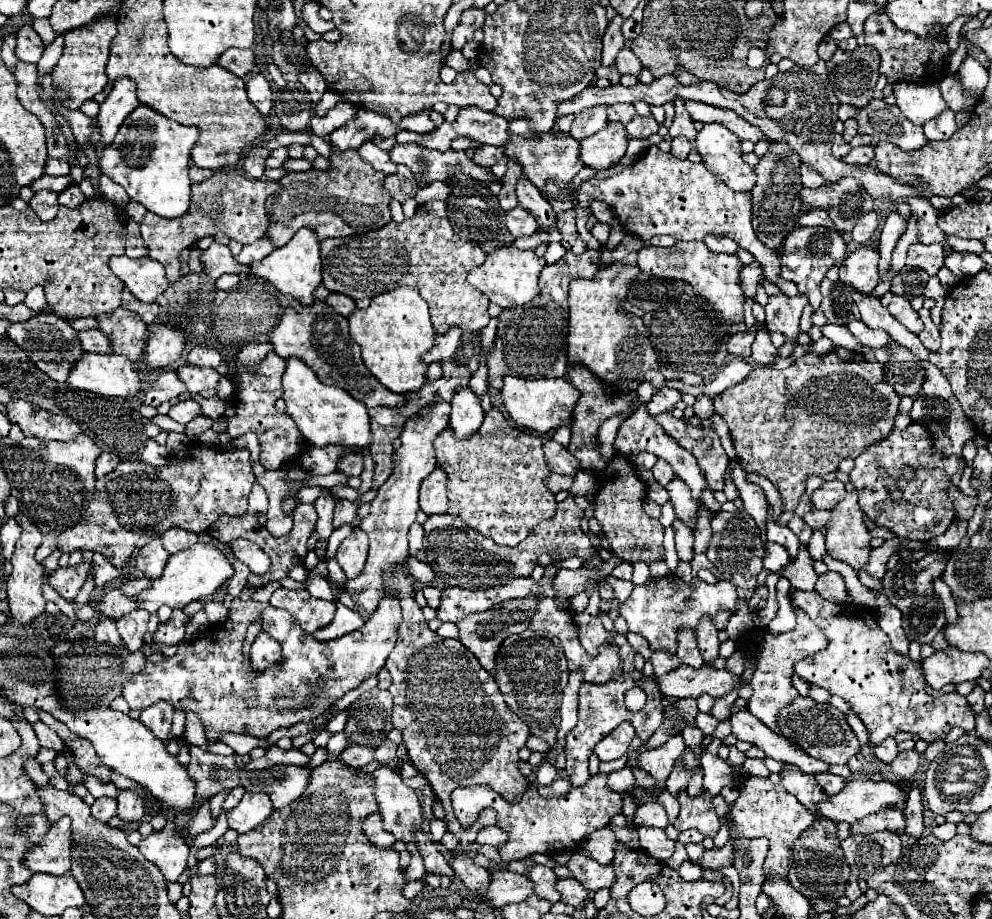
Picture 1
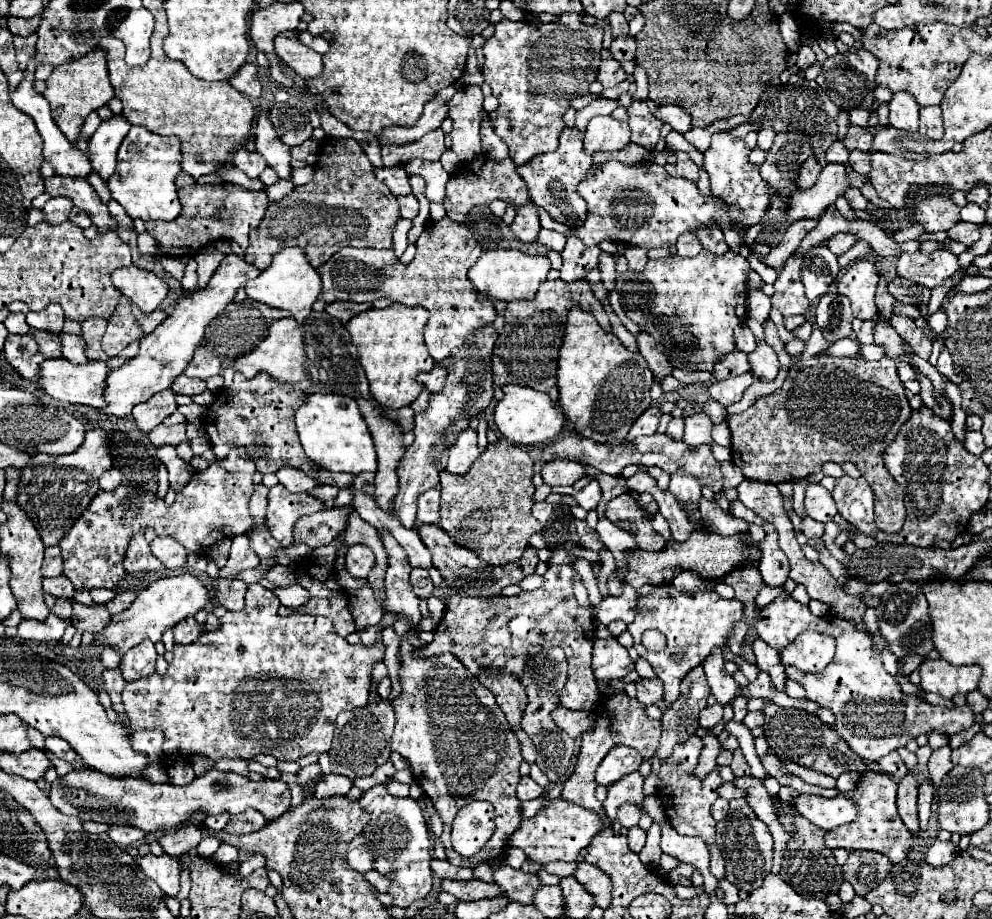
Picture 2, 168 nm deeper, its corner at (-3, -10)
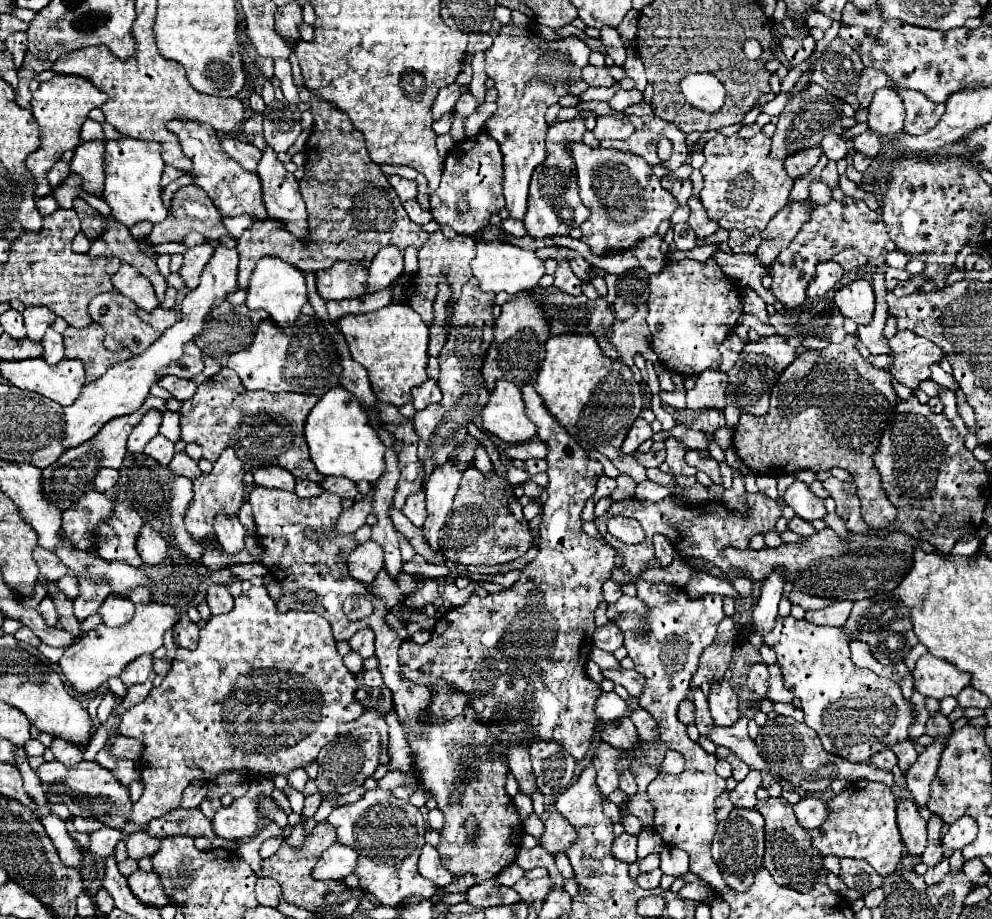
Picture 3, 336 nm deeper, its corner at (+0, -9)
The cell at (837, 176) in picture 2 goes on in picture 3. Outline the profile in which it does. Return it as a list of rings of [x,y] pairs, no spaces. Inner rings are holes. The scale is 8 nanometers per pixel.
[[[792,202],[784,206],[766,226],[766,230],[760,232],[762,242],[756,250],[756,260],[762,266],[770,266],[772,260],[780,254],[782,248],[790,244],[790,240],[796,236],[796,232],[802,228],[802,224],[810,216],[808,202]]]

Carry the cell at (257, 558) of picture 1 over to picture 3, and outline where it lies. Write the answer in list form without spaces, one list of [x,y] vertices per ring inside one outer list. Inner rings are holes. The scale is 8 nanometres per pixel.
[[[238,514],[236,516],[216,516],[214,520],[214,534],[216,538],[222,542],[222,548],[228,552],[228,554],[236,554],[244,548],[244,526],[240,524],[238,520]]]

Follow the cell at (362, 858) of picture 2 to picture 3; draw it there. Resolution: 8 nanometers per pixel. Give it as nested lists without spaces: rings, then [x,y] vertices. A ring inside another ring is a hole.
[[[332,844],[330,848],[324,850],[320,860],[316,862],[312,876],[316,876],[316,880],[344,880],[348,874],[354,872],[356,862],[358,856],[356,852],[352,852],[352,848]]]

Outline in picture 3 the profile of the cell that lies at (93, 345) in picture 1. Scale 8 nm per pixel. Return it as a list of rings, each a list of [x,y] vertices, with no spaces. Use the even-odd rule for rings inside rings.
[[[48,328],[40,344],[44,348],[44,356],[42,358],[48,360],[48,364],[56,364],[56,362],[64,360],[64,342],[62,342],[62,336],[58,332]]]

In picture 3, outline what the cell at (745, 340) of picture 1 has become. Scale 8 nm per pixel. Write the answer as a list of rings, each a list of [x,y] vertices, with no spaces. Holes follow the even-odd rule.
[[[706,370],[698,376],[698,382],[692,390],[686,392],[686,408],[688,410],[704,410],[704,408],[726,408],[726,392],[728,376],[720,370]]]

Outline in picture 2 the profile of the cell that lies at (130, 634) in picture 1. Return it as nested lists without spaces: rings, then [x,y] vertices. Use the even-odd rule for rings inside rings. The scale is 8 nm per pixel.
[[[141,641],[135,649],[129,649],[121,659],[121,671],[125,681],[133,681],[139,677],[147,677],[155,671],[157,651],[151,641]]]

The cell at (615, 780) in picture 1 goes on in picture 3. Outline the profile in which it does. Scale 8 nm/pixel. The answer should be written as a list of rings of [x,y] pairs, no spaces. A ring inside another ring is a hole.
[[[624,816],[622,818],[622,826],[624,826],[624,830],[628,834],[634,834],[634,836],[638,836],[644,830],[644,824],[640,820],[636,820],[634,816]]]

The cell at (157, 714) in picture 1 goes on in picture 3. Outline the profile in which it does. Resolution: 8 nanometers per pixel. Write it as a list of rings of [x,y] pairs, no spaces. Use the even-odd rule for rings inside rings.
[[[118,736],[110,744],[110,754],[114,758],[132,758],[132,760],[138,760],[140,754],[142,754],[142,744],[138,744],[138,740],[134,740],[134,738]]]

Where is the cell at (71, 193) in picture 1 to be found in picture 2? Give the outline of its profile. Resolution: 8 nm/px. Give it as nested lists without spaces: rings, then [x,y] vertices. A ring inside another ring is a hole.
[[[73,207],[73,209],[71,209],[69,221],[73,221],[73,225],[77,225],[77,227],[81,227],[81,229],[87,229],[87,227],[91,225],[91,217],[89,217],[85,211],[81,211],[79,207]]]

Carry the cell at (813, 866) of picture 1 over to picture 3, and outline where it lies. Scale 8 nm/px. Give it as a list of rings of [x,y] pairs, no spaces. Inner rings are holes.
[[[766,798],[766,800],[758,800],[756,810],[766,820],[764,868],[772,874],[778,886],[786,886],[798,892],[808,892],[808,888],[812,888],[816,882],[824,858],[820,856],[820,852],[816,852],[816,848],[812,848],[808,832],[798,826],[792,806],[784,798]]]

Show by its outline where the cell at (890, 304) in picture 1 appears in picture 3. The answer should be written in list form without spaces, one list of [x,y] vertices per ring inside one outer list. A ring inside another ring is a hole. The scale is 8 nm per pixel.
[[[908,330],[898,332],[888,346],[892,350],[892,376],[910,390],[918,390],[920,382],[930,380],[930,366],[944,358],[944,350],[940,346]]]

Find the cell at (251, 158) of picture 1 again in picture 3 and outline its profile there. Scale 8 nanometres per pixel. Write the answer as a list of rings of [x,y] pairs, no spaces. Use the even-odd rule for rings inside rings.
[[[222,136],[220,144],[222,144],[222,150],[228,156],[232,156],[244,170],[256,172],[256,166],[258,166],[258,162],[262,158],[262,152],[256,146],[244,144],[244,142],[236,140],[234,136]]]

